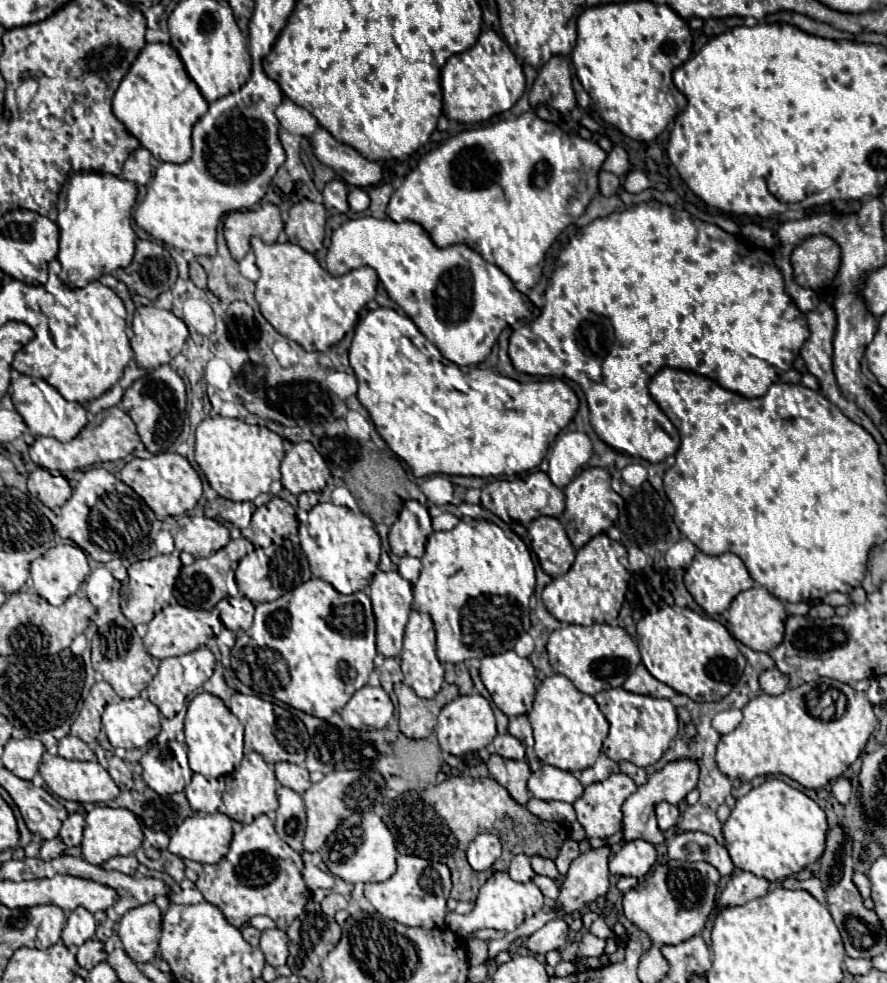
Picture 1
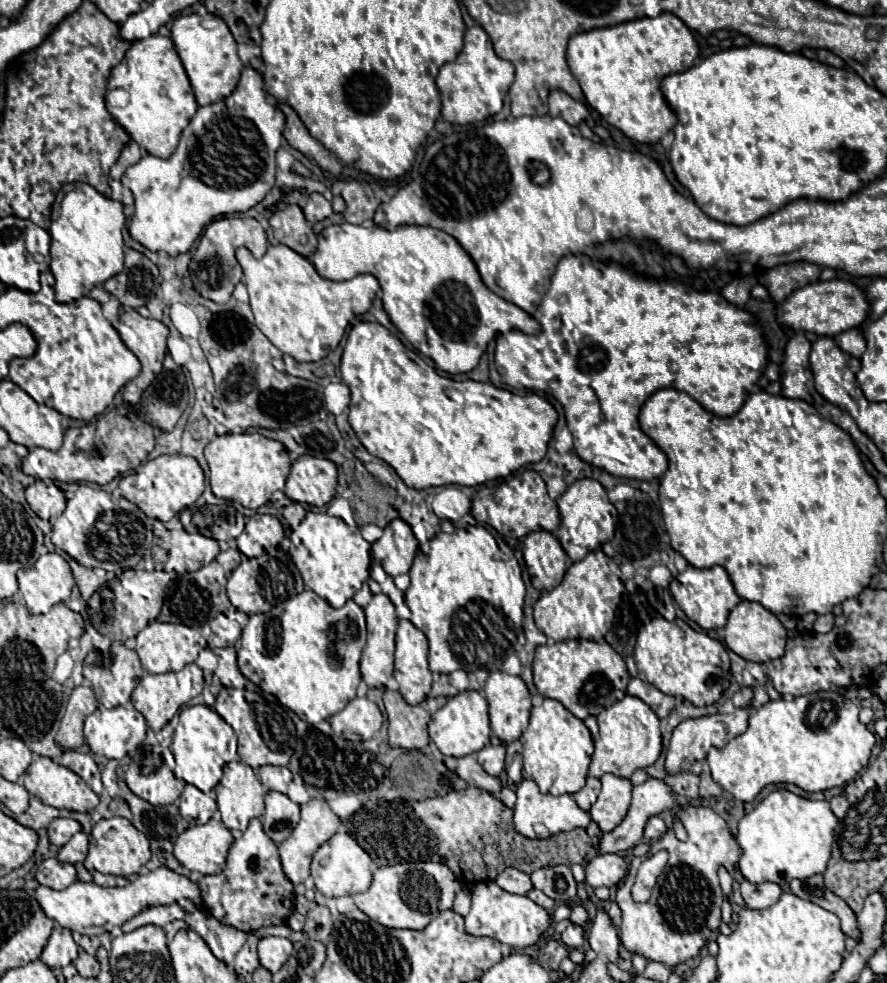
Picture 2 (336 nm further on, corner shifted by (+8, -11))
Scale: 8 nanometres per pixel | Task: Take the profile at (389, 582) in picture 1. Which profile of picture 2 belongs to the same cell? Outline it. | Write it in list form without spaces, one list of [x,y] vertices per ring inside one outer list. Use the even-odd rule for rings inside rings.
[[[376,594],[364,608],[368,622],[368,642],[362,650],[360,672],[368,688],[384,688],[394,672],[394,636],[398,620],[388,596]]]

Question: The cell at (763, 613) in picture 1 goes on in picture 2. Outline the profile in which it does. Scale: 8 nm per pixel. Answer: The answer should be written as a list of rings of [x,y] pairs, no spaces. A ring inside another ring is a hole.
[[[742,600],[728,616],[724,627],[724,643],[729,650],[734,650],[738,656],[752,660],[752,662],[768,662],[774,658],[782,658],[784,646],[786,646],[786,628],[780,624],[780,620],[766,608],[762,608],[758,602]]]

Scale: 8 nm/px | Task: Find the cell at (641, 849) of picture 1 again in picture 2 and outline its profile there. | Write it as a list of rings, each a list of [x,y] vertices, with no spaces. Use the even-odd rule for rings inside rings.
[[[596,854],[586,864],[586,882],[594,888],[598,886],[616,886],[628,870],[628,864],[618,854]]]

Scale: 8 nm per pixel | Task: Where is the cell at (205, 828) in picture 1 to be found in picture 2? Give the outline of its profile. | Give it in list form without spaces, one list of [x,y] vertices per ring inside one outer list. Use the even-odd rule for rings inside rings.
[[[212,818],[206,824],[184,830],[174,844],[174,856],[188,870],[196,870],[200,874],[220,874],[226,866],[232,842],[234,838],[230,830]]]

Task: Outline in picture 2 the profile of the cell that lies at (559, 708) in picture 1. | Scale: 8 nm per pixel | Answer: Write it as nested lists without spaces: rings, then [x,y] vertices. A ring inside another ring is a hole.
[[[544,698],[542,706],[532,708],[530,726],[520,736],[520,742],[524,746],[524,776],[532,778],[542,794],[574,794],[584,786],[594,742],[586,724],[570,714],[558,700]]]

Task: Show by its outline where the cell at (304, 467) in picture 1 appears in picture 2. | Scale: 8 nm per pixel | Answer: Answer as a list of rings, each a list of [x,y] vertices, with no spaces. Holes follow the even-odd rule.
[[[300,456],[286,480],[286,496],[300,504],[326,506],[336,496],[336,464],[316,456]]]

